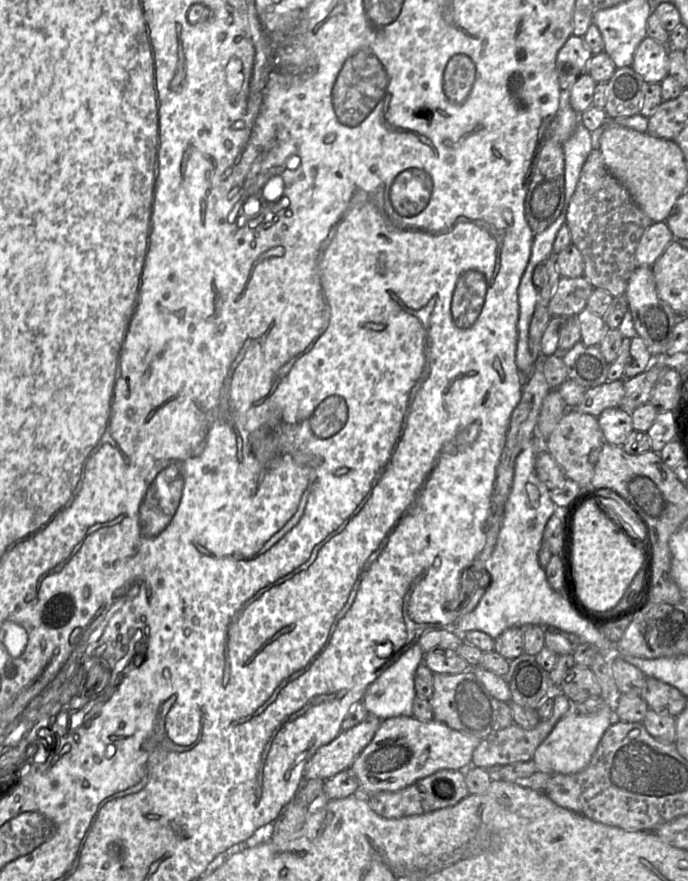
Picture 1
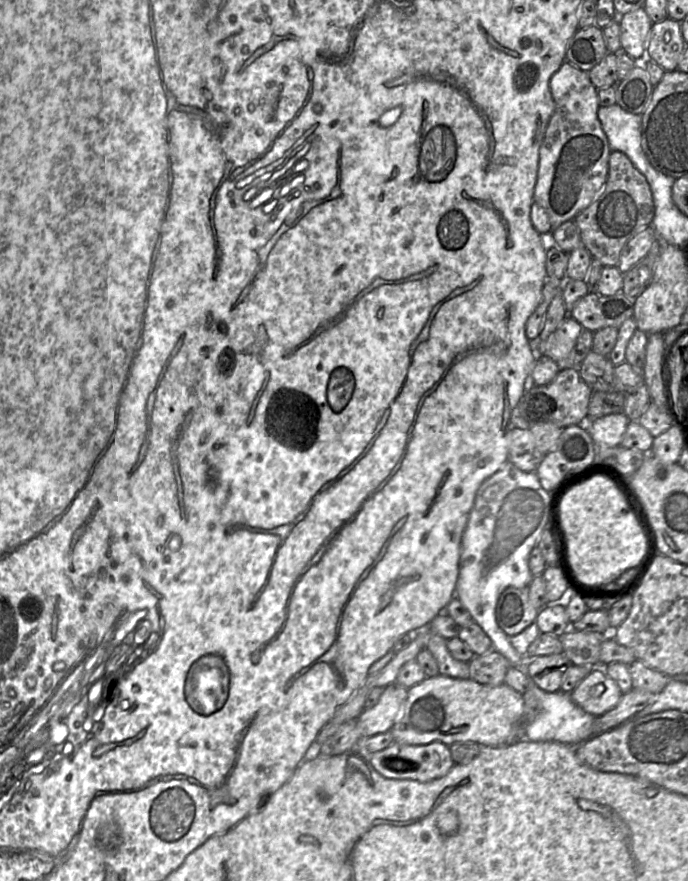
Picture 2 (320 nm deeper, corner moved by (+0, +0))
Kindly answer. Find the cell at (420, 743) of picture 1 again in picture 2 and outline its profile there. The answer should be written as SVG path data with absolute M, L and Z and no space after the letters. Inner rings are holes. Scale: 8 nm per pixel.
M438 674L408 688L405 704L390 731L394 742L407 745L439 741L450 747L457 742L471 741L493 747L525 737L523 714L523 694L506 683L484 685L470 678L456 679Z

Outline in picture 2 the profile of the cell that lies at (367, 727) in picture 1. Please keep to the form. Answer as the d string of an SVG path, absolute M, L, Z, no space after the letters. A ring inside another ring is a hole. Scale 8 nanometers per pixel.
M395 681L384 688L379 701L370 709L364 709L357 718L362 739L390 731L398 719L408 695L408 688Z

